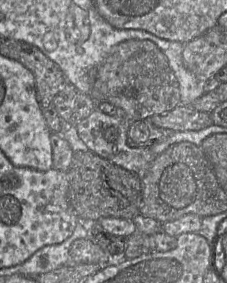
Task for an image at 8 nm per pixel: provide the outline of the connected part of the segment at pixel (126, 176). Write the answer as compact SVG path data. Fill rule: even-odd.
M89 149L74 152L66 172L68 176L68 200L80 221L92 223L109 217L133 220L136 215L140 214L141 175L119 167Z

